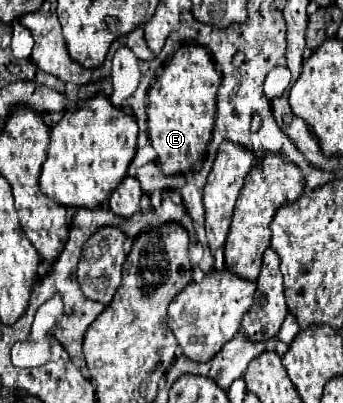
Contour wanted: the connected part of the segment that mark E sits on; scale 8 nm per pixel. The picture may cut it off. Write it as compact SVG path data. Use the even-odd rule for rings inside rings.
M180 46L172 62L162 68L148 98L148 134L158 154L156 162L164 174L186 174L198 160L206 156L206 146L212 138L216 94L220 86L220 74L202 46Z

